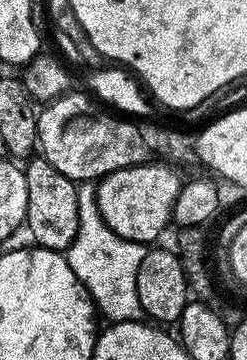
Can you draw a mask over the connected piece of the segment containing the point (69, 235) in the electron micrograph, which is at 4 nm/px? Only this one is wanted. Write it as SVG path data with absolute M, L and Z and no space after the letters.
M35 156L26 163L23 171L25 189L29 191L29 208L25 230L35 239L34 245L44 250L67 251L79 231L79 186L69 180L69 176L61 176L53 164L42 156Z

